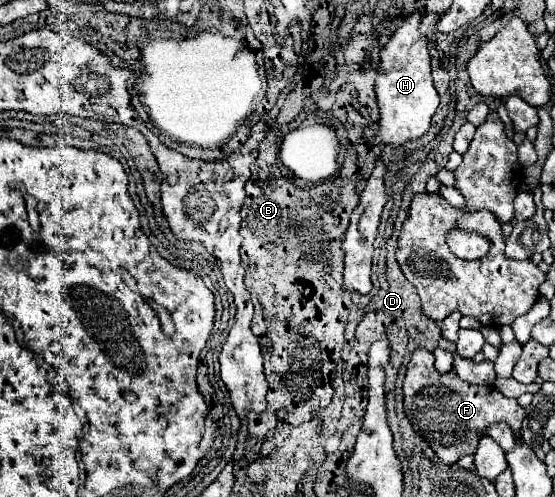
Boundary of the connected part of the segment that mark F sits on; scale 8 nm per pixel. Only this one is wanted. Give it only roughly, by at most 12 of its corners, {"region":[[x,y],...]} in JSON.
{"region":[[416,349],[404,411],[446,465],[474,455],[506,423],[520,439],[524,409],[494,385],[434,369]]}

